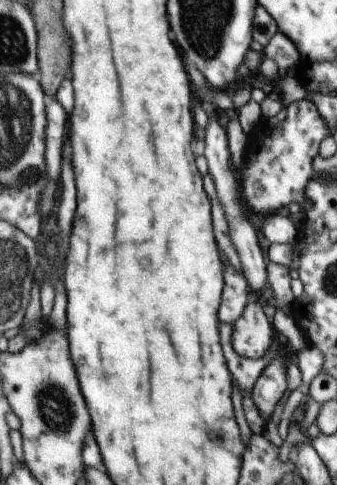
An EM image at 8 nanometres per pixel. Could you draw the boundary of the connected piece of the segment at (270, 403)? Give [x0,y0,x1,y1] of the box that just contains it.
[250,356,287,423]

